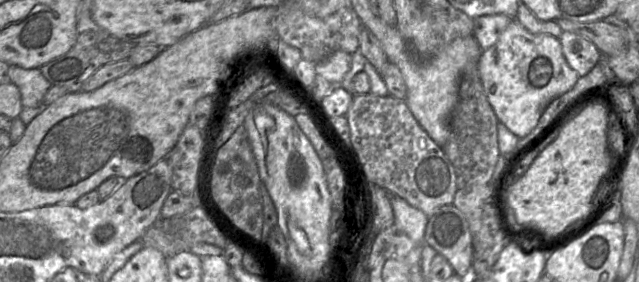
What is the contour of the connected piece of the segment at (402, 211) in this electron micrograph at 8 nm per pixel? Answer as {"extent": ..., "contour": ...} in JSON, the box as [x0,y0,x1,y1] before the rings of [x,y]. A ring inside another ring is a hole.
{"extent":[391,195,428,243],"contour":[[[391,195],[395,227],[413,242],[423,243],[428,217],[399,196]]]}

